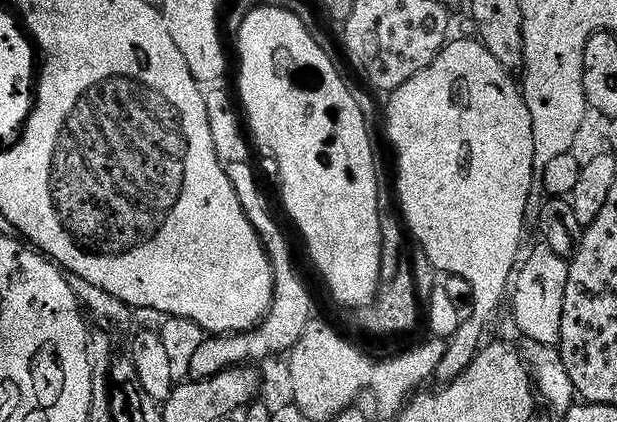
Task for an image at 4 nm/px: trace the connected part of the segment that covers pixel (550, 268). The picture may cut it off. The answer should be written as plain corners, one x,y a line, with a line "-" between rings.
546,247
531,250
529,258
524,261
525,258
520,262
511,285
513,321
522,338
537,344
556,346
561,339
563,295
567,291
569,261

